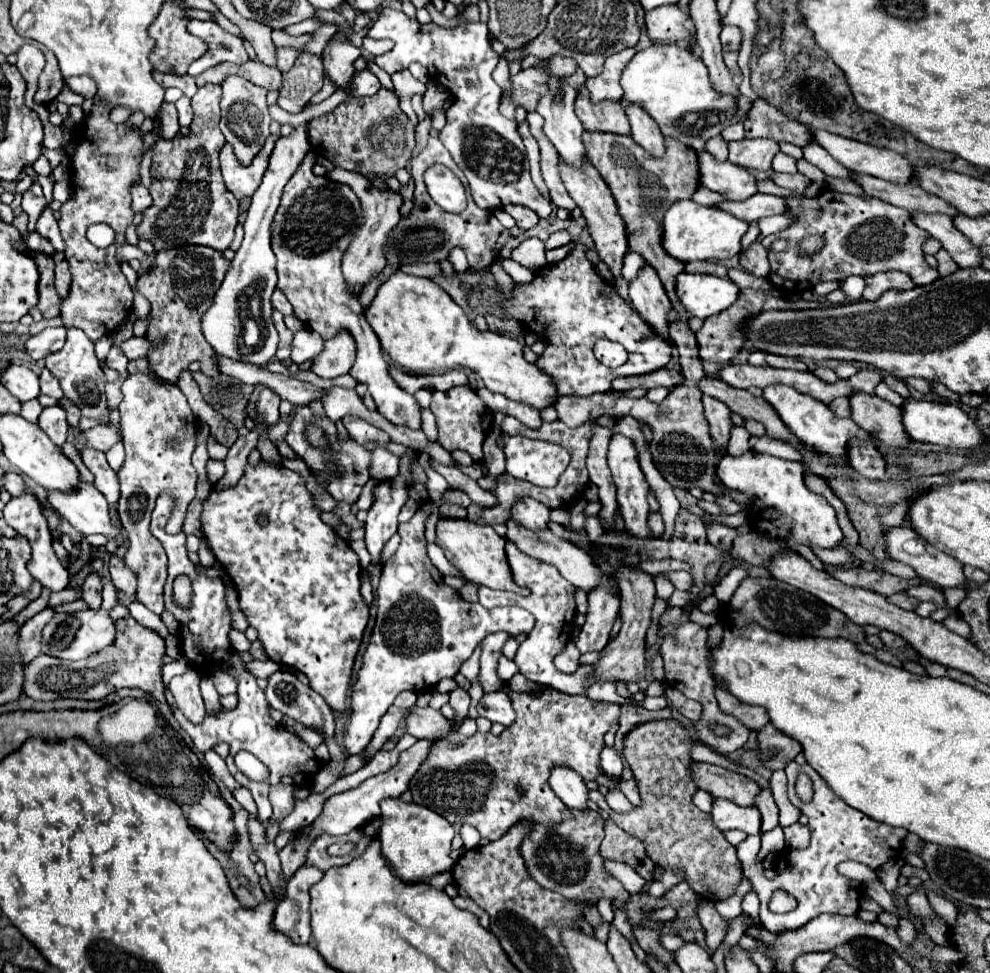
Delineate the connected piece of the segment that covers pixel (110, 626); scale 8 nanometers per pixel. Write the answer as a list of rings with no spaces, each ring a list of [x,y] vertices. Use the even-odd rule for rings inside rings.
[[[104,608],[100,610],[78,610],[78,612],[56,612],[54,618],[42,630],[42,654],[50,654],[62,660],[88,658],[114,640],[114,620]]]

